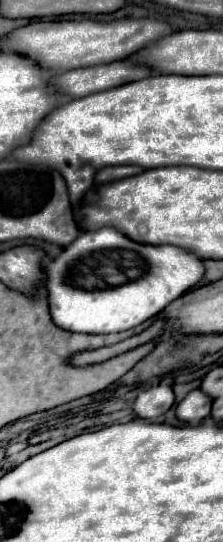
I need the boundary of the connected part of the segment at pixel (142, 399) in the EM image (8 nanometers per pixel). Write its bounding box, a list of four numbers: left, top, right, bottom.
[134,385,174,419]

